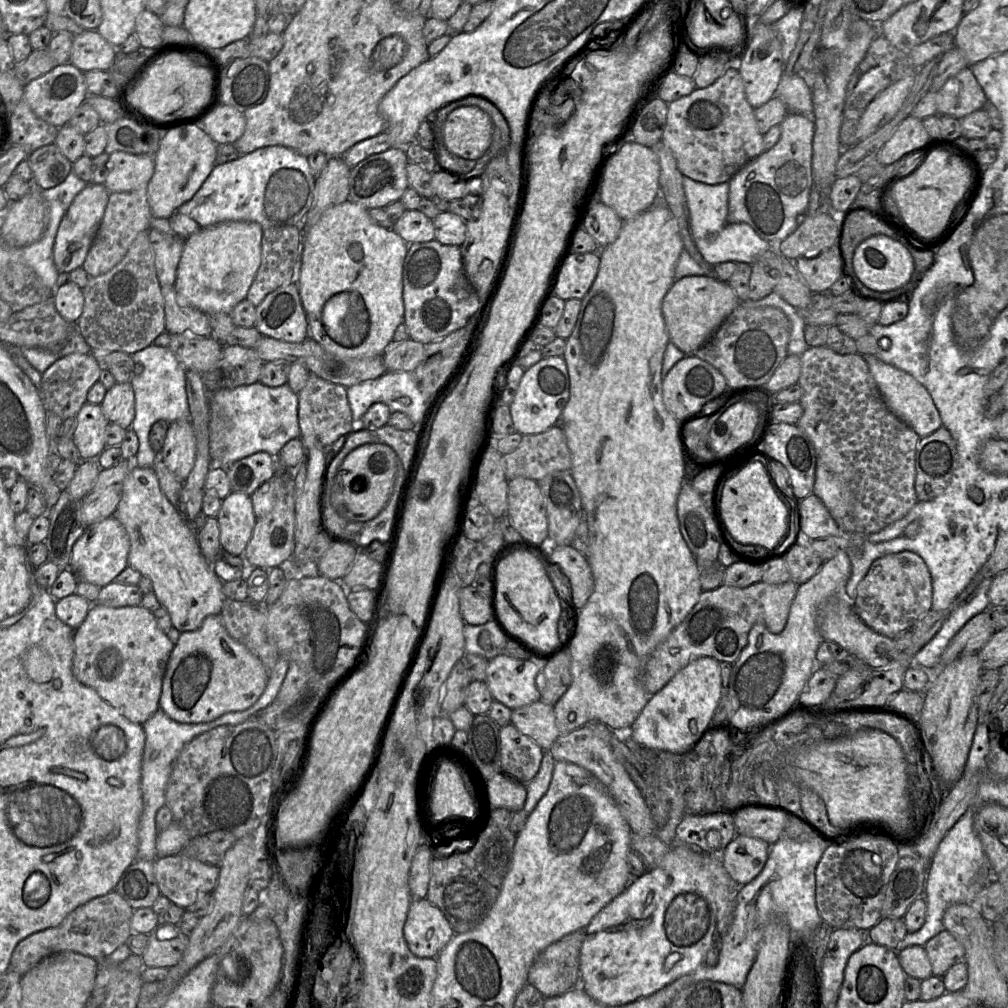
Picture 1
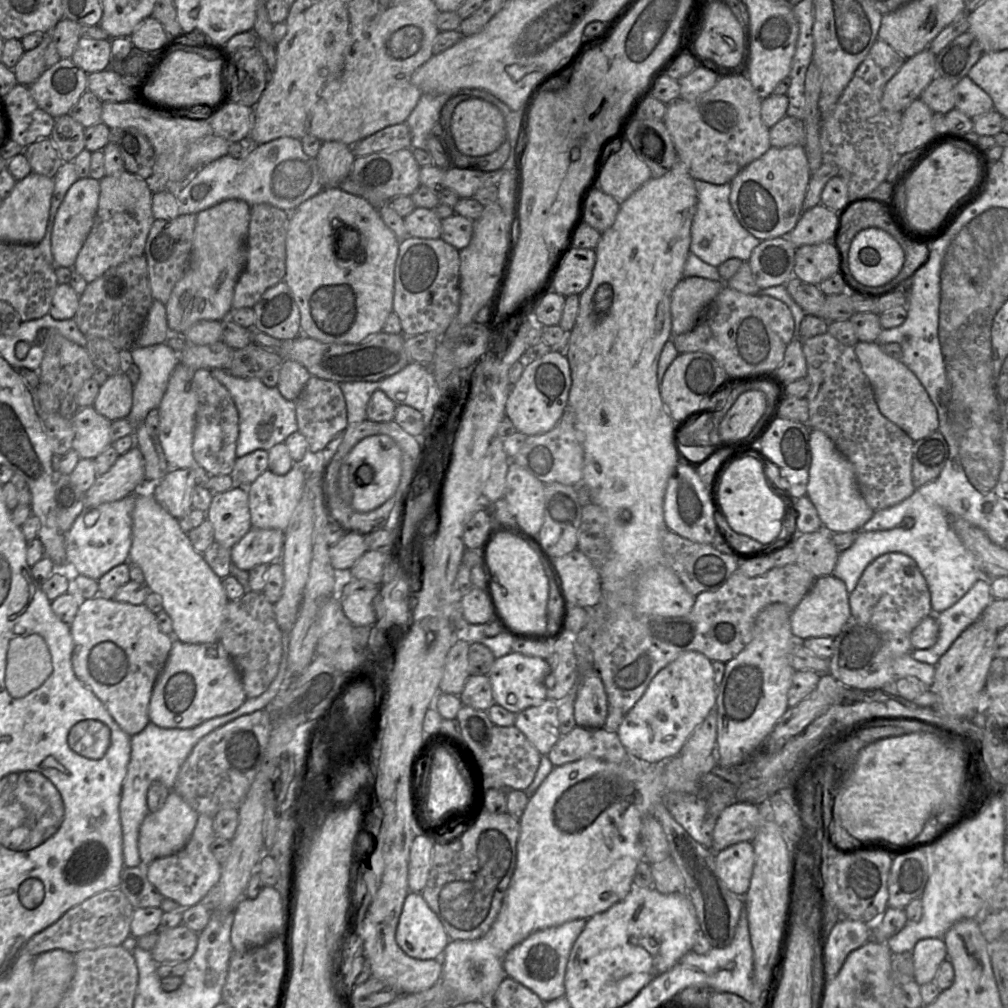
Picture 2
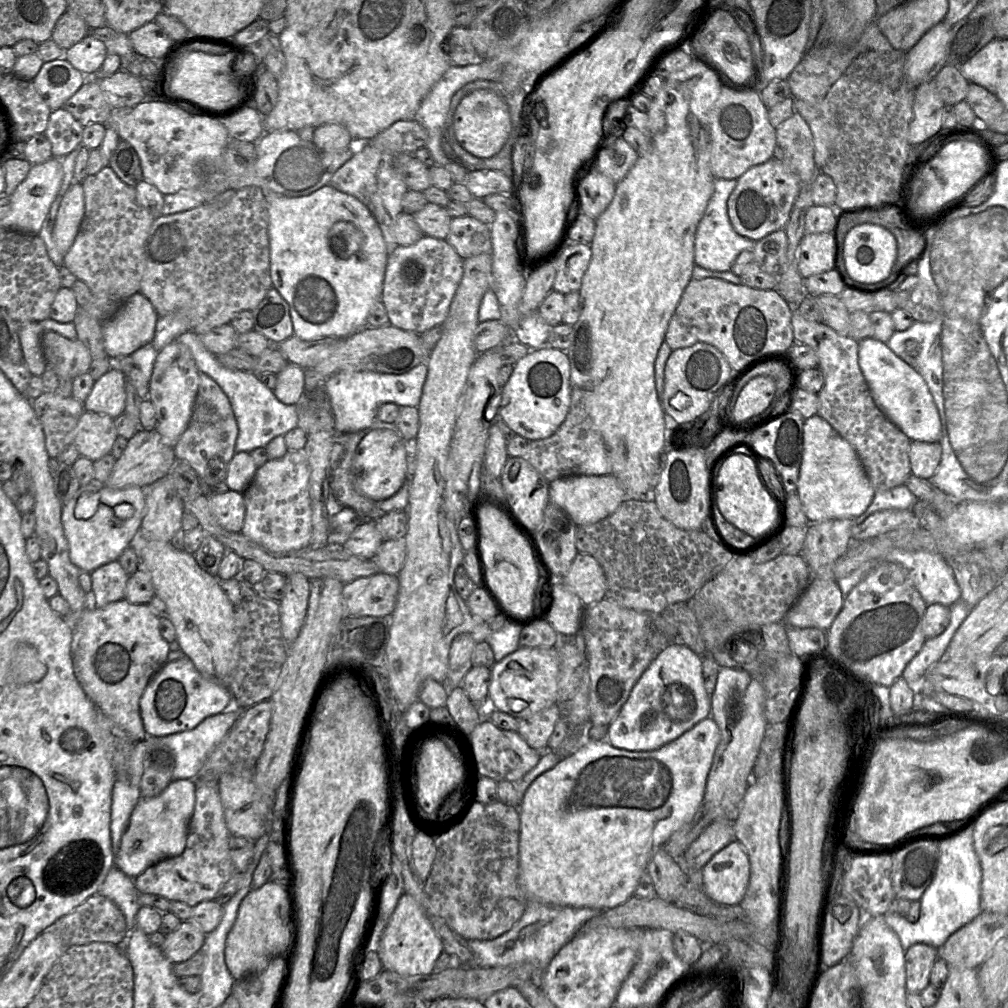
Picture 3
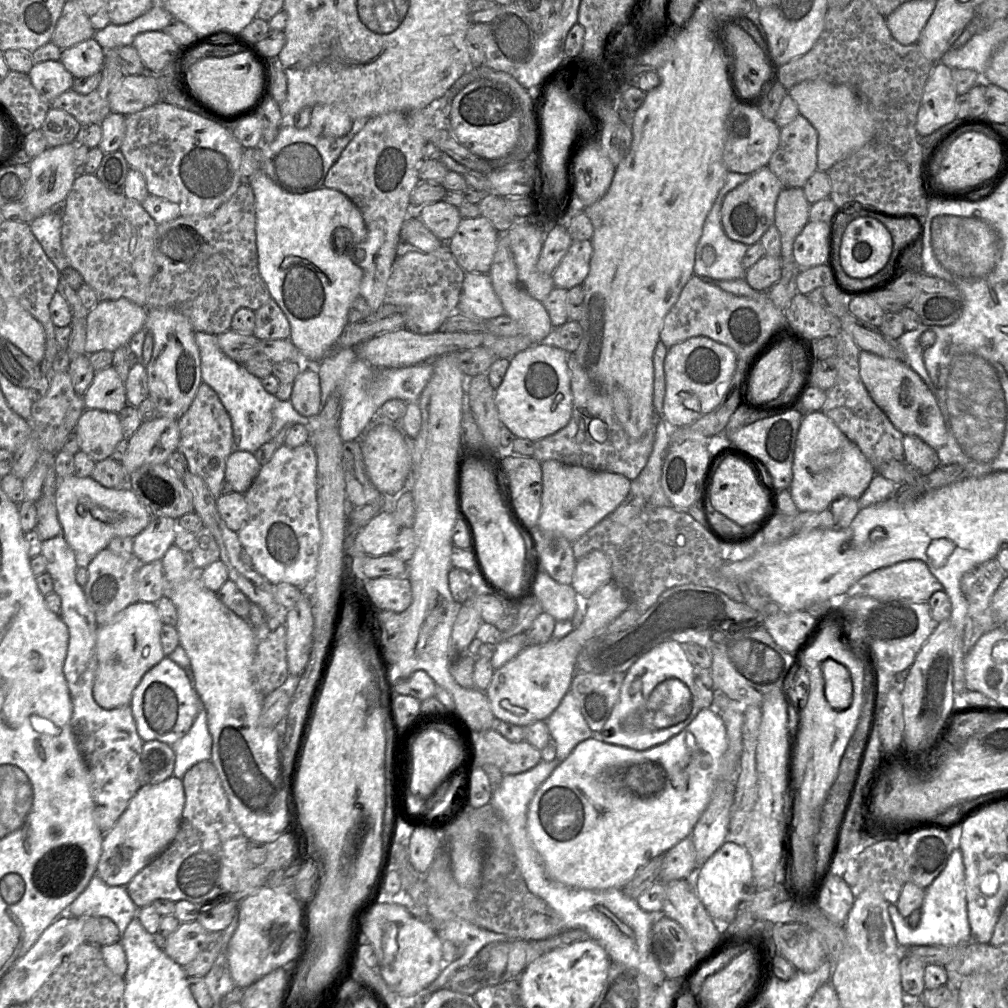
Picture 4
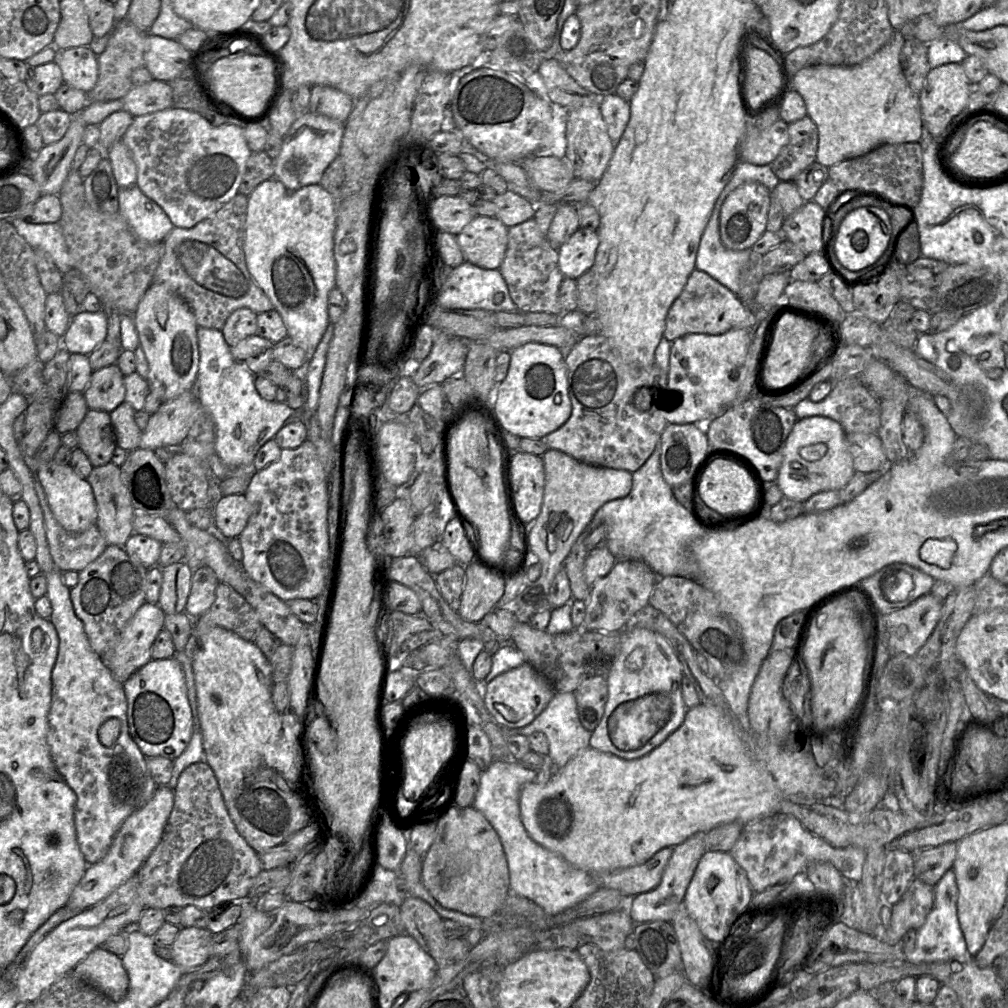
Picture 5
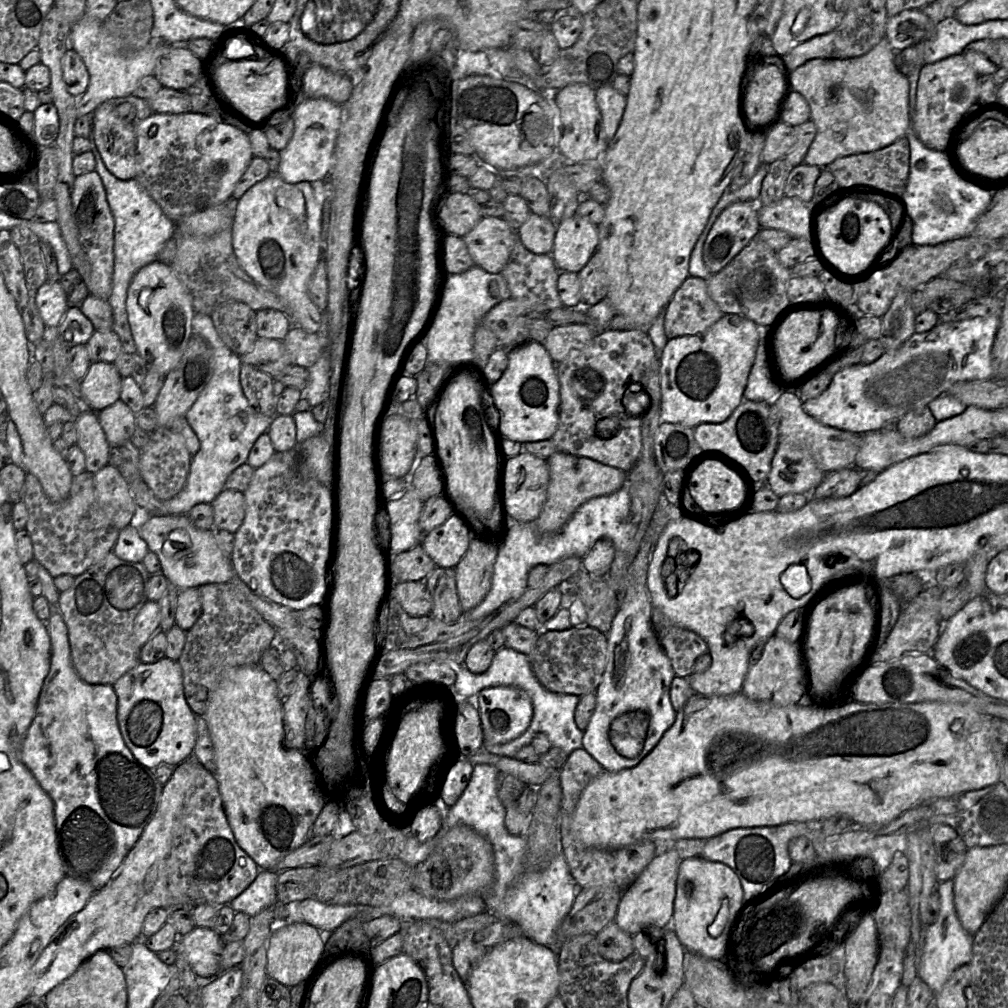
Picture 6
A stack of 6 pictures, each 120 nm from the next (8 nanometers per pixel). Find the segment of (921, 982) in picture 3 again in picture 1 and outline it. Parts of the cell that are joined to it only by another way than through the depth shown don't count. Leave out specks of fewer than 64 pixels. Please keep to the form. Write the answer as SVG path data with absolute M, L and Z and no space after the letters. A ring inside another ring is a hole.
M946 929L931 938L925 945L932 966L932 975L942 977L957 962L964 961L963 945Z

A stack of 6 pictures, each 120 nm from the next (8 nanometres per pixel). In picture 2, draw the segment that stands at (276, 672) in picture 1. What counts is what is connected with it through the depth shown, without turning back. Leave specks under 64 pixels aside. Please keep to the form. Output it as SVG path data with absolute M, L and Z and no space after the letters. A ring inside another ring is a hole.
M282 632L283 652L280 666L274 680L268 689L259 697L247 699L237 710L223 716L205 721L199 726L187 729L161 728L149 722L138 734L131 737L131 754L127 773L122 784L119 804L122 827L122 847L124 867L136 867L141 863L138 851L138 835L140 826L150 812L147 805L147 791L154 781L164 784L169 790L173 789L180 768L198 741L213 730L233 721L234 719L264 709L282 688L287 669L289 650L289 634Z

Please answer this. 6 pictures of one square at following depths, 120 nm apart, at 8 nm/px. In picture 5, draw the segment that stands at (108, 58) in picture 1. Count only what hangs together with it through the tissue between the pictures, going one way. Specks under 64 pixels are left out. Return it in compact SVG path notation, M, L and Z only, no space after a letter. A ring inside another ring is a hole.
M78 46L57 51L55 62L59 65L63 82L86 93L92 91L98 79L98 56L89 46Z

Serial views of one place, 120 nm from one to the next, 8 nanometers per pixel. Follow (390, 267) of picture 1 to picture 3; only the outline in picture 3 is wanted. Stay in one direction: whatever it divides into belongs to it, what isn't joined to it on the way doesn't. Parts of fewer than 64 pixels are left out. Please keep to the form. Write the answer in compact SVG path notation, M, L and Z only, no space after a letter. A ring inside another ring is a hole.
M330 185L300 197L286 197L271 191L263 194L269 210L271 280L273 287L289 304L294 335L310 341L323 337L345 338L364 329L371 308L381 301L389 257L383 233L371 211L356 197ZM338 222L351 222L363 233L364 241L356 253L344 255L336 252L333 227Z

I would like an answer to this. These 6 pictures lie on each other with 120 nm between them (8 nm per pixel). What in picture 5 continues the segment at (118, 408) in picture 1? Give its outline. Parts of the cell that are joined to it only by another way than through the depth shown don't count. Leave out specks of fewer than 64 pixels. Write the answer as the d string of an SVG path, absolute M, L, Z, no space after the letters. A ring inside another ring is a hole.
M116 363L93 371L83 391L89 409L110 413L125 401L124 377Z

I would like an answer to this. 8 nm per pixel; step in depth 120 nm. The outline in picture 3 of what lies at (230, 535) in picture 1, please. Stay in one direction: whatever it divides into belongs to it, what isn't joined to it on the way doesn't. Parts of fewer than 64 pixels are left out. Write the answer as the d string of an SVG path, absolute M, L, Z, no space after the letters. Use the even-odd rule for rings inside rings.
M229 490L226 493L209 496L212 514L221 527L240 533L245 520L244 494Z

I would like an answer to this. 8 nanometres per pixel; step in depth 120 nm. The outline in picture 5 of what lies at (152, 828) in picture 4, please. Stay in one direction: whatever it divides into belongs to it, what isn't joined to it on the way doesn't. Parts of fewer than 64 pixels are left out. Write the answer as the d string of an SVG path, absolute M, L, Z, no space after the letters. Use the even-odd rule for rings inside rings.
M167 785L159 786L153 798L125 820L106 856L99 862L88 865L65 906L72 910L86 910L102 901L129 878L136 876L138 870L161 841L173 805L174 790Z

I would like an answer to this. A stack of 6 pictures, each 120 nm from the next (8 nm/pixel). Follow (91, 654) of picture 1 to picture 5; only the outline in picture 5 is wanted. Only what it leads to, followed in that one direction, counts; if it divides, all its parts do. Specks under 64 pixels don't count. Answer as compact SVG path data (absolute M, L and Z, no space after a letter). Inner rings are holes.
M144 603L126 625L120 642L102 657L121 684L152 660L151 649L164 621L159 604Z

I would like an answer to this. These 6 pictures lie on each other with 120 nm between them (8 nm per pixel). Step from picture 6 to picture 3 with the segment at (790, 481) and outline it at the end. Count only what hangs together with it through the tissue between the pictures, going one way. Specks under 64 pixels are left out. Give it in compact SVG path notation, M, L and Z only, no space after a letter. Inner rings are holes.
M818 414L804 420L797 494L810 523L855 519L866 511L875 494L855 449Z

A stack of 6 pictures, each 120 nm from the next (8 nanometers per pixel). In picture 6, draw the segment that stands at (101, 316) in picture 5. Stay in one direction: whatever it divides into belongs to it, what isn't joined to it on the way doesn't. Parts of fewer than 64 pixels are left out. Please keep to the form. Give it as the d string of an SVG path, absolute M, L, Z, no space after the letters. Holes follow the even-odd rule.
M68 308L62 322L58 326L58 333L68 348L79 344L87 344L95 332L91 321L79 308Z

